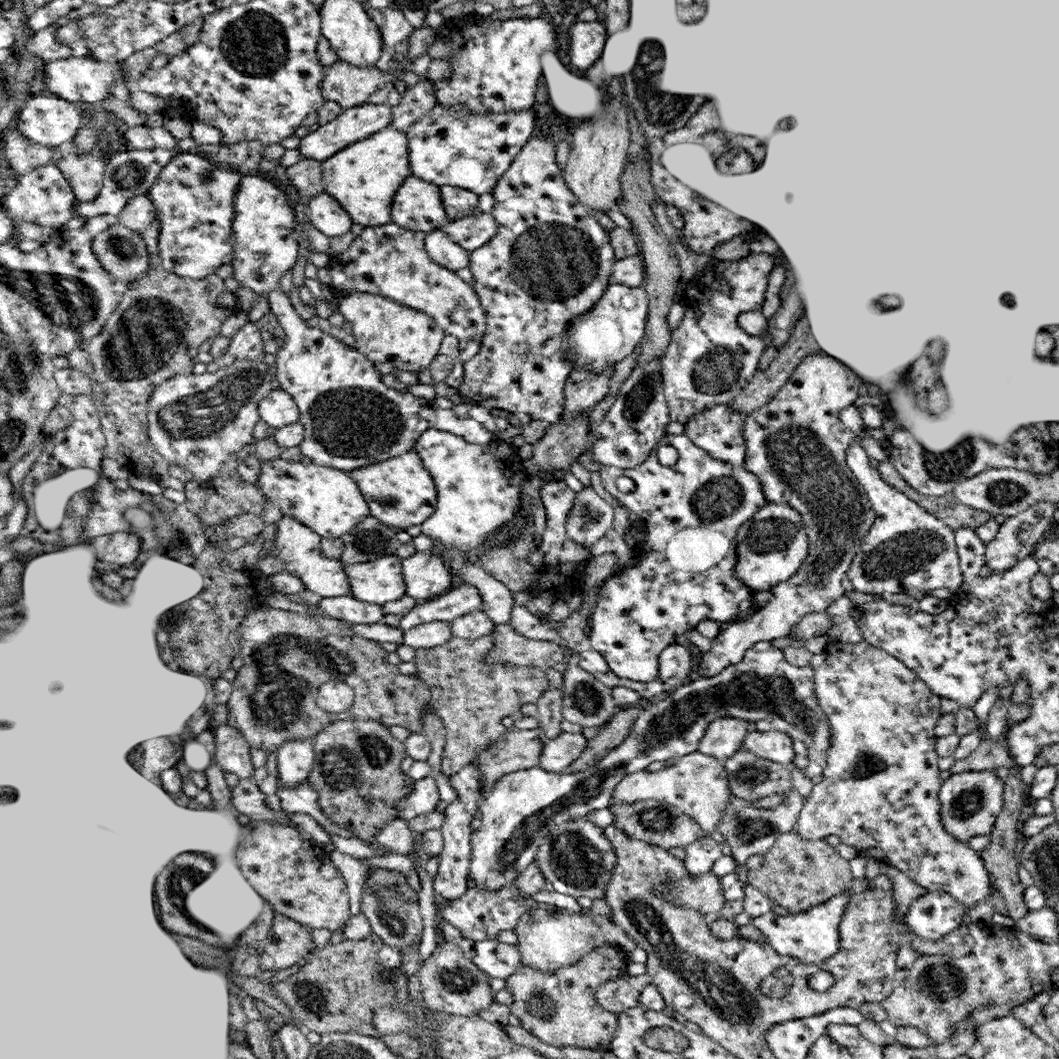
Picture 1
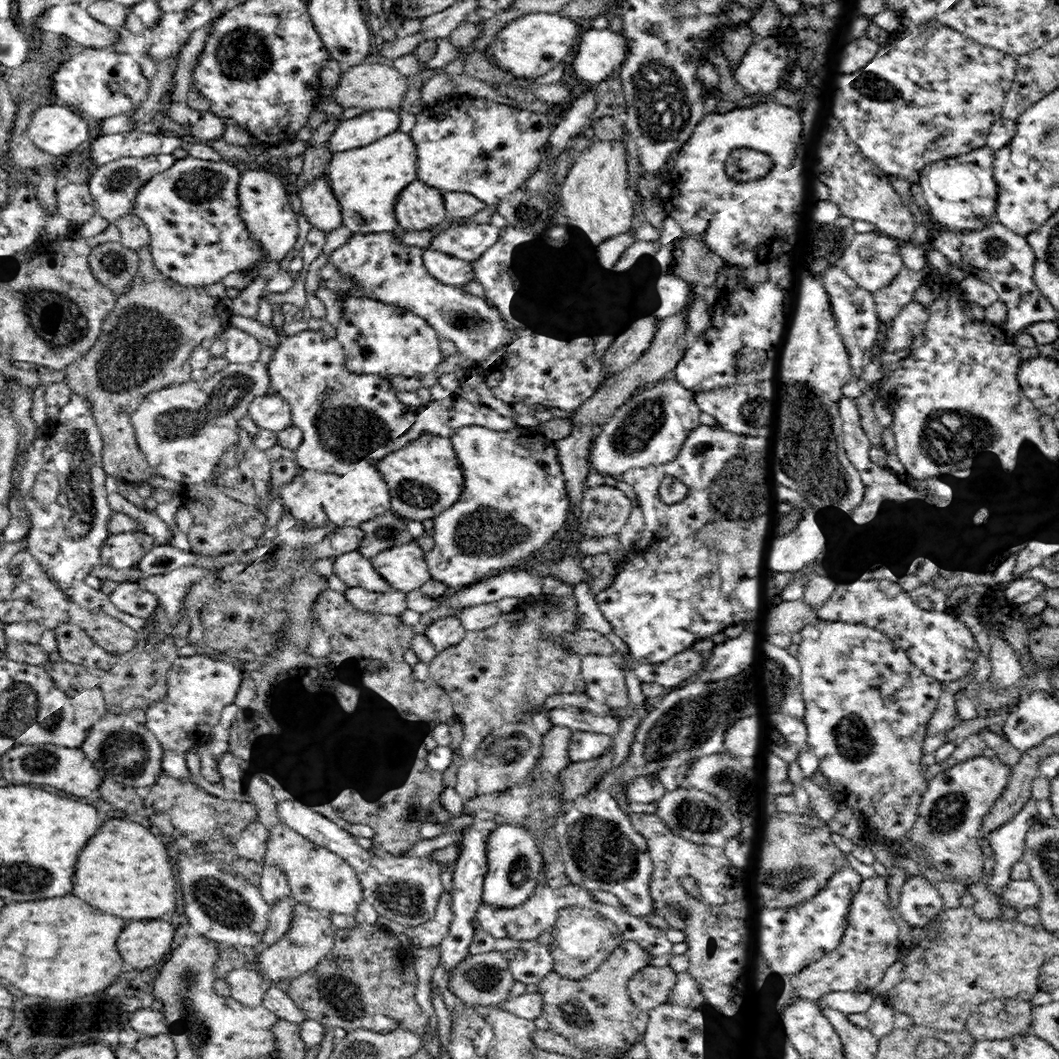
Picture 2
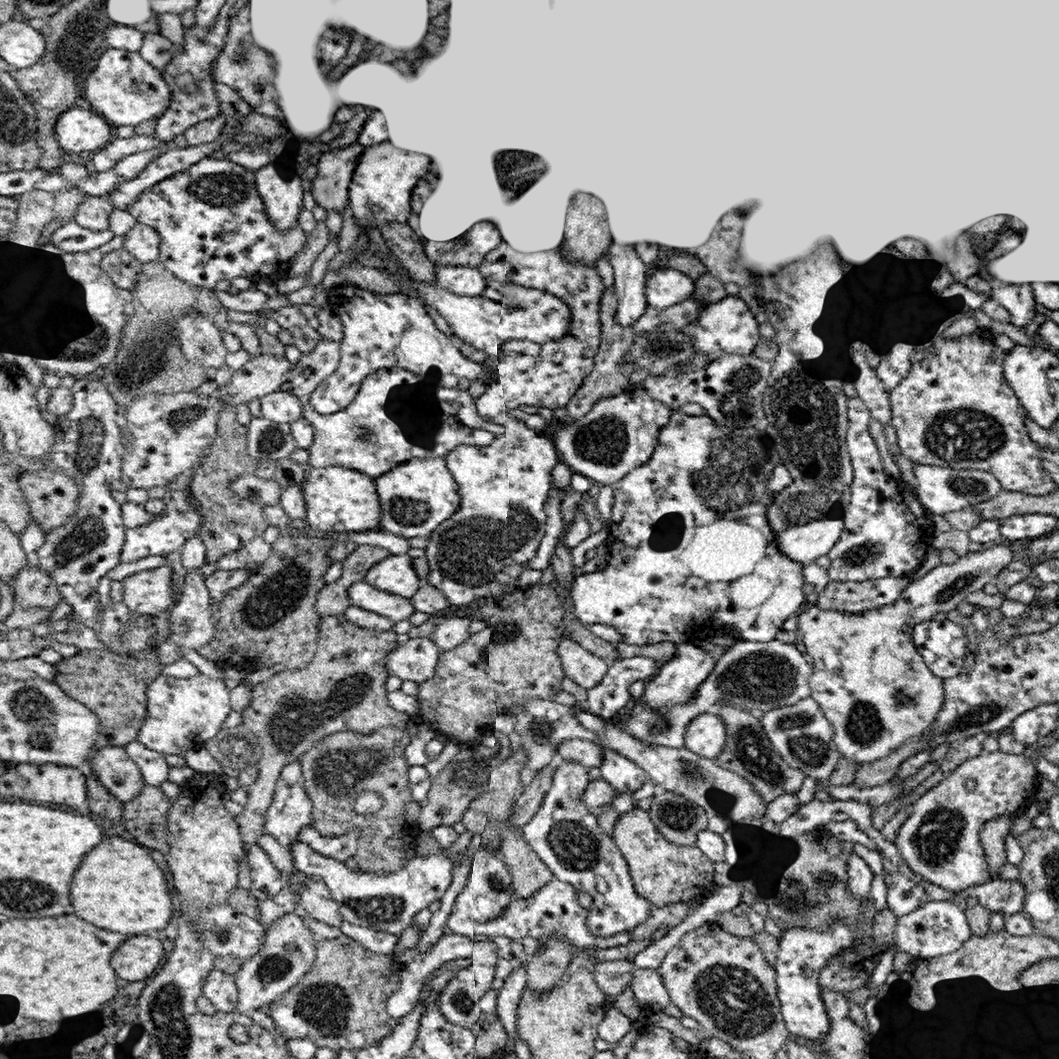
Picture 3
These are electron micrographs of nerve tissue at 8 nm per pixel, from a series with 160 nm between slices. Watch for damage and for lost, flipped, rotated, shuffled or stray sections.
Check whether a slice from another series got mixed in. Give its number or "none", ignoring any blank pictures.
none

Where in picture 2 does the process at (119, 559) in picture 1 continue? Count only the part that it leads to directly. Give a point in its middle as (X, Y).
(121, 551)

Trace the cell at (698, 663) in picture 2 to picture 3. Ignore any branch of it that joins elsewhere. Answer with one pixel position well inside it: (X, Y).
(605, 701)

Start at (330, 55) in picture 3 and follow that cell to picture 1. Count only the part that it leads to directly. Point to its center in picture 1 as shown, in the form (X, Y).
(255, 73)

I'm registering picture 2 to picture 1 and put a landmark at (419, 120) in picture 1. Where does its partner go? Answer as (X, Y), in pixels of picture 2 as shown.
(416, 129)

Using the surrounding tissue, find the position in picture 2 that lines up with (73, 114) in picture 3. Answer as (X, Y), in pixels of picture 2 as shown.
(63, 113)

